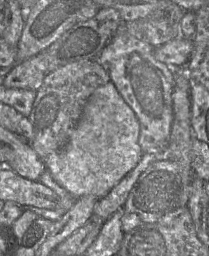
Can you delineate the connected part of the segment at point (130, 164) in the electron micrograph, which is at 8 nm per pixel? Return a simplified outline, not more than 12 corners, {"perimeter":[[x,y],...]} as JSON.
{"perimeter":[[110,81],[43,163],[76,199],[140,160],[140,126]]}

